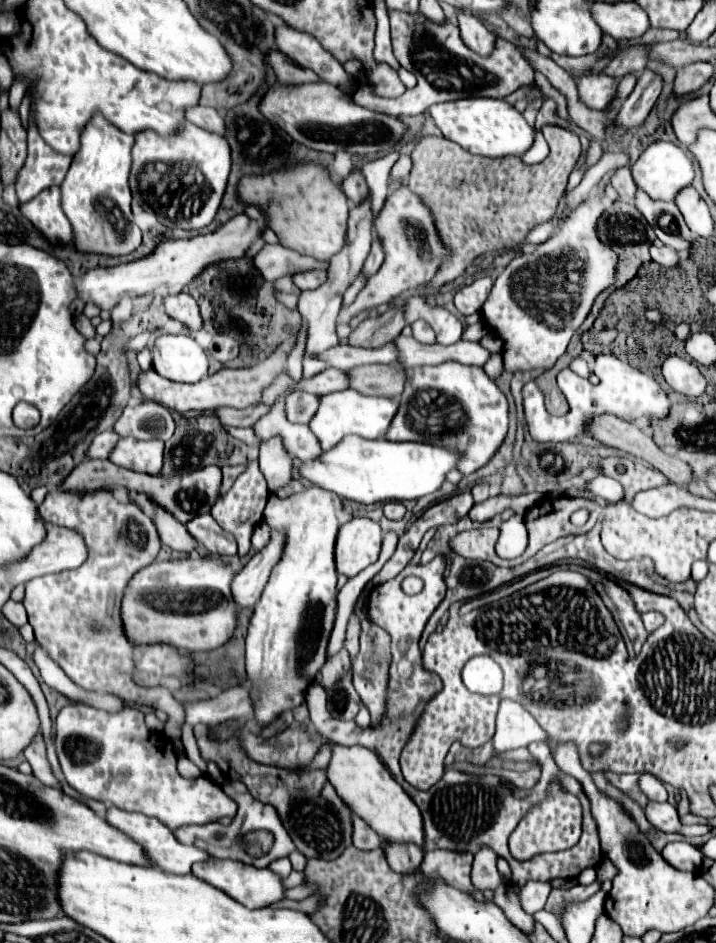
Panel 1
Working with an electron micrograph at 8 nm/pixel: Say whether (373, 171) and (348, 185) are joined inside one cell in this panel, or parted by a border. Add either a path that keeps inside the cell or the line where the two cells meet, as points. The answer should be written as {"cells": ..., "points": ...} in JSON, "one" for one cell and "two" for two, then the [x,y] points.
{"cells":"two","points":[[357,169],[359,171],[359,175],[363,177],[363,179],[366,181],[369,191],[371,192],[369,200]]}

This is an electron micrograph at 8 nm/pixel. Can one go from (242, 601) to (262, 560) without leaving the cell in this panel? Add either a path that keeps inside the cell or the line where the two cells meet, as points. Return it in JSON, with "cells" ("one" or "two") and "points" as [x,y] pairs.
{"cells":"one","points":[[253,581]]}

